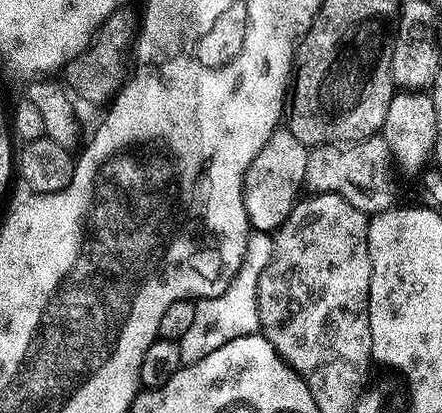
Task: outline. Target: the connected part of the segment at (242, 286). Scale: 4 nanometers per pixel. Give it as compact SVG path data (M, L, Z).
M253 232L247 241L247 251L243 257L241 268L235 279L221 292L221 296L200 298L195 302L193 312L193 328L178 339L179 351L183 357L183 365L188 366L197 360L205 360L209 352L217 352L221 344L229 344L229 340L237 340L241 336L260 333L259 313L257 312L257 284L261 280L261 272L269 264L275 247L274 237L267 232Z

